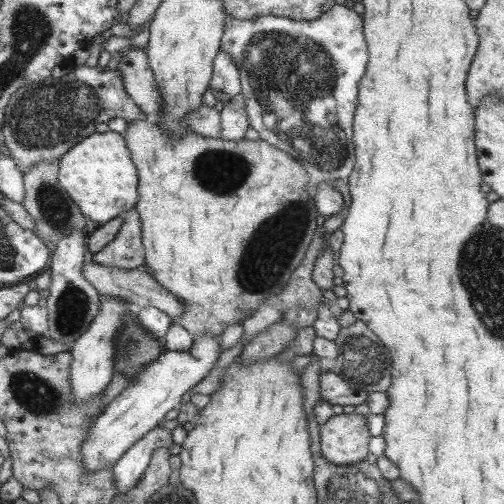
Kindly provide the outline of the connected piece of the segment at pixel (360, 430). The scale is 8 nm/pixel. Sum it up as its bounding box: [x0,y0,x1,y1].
[319,413,367,465]

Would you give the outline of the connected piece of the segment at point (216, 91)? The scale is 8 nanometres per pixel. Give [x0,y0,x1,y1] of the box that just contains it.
[209,52,241,102]

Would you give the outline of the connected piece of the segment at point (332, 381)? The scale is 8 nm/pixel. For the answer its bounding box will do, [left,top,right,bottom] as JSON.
[319,370,368,406]

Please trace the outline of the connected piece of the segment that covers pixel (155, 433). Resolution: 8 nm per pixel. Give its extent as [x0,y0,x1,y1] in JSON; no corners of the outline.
[111,426,172,495]

